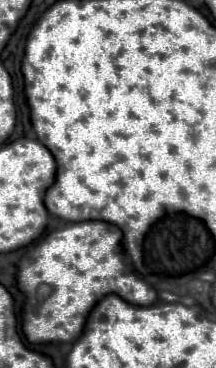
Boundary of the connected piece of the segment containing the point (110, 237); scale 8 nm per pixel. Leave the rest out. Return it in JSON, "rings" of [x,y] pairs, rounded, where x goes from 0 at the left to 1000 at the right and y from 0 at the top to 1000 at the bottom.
{"rings":[[[384,601],[384,606],[319,606],[292,622],[236,628],[208,639],[116,698],[97,698],[79,720],[79,780],[116,802],[106,823],[106,910],[153,938],[199,932],[329,932],[347,927],[394,883],[394,867],[431,829],[477,813],[486,802],[551,802],[579,807],[588,823],[625,829],[708,829],[727,818],[718,791],[653,758],[634,758],[579,704],[569,671],[560,671],[569,633],[551,617],[477,601]]]}

